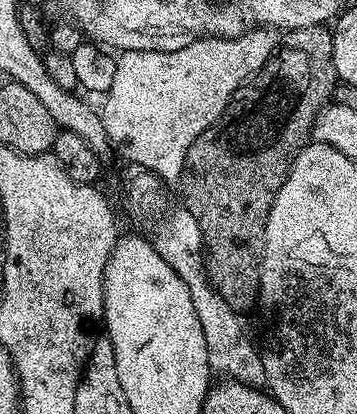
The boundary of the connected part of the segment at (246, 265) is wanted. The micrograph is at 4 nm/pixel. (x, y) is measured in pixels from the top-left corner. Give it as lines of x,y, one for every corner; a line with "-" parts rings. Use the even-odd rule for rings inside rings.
326,26
300,28
296,31
298,46
285,54
275,49
266,65
238,89
236,100
226,105
226,111
215,125
209,126
192,142
185,156
185,167
179,178
178,188
184,196
183,207
196,217
200,224
204,251
204,269
210,286
233,310
246,312
246,294
250,294
250,282
260,272
257,262
260,256
262,234
268,225
268,216
275,196
278,195
292,164
312,134
312,115
322,107
331,105
334,88
340,79
332,56
334,35

